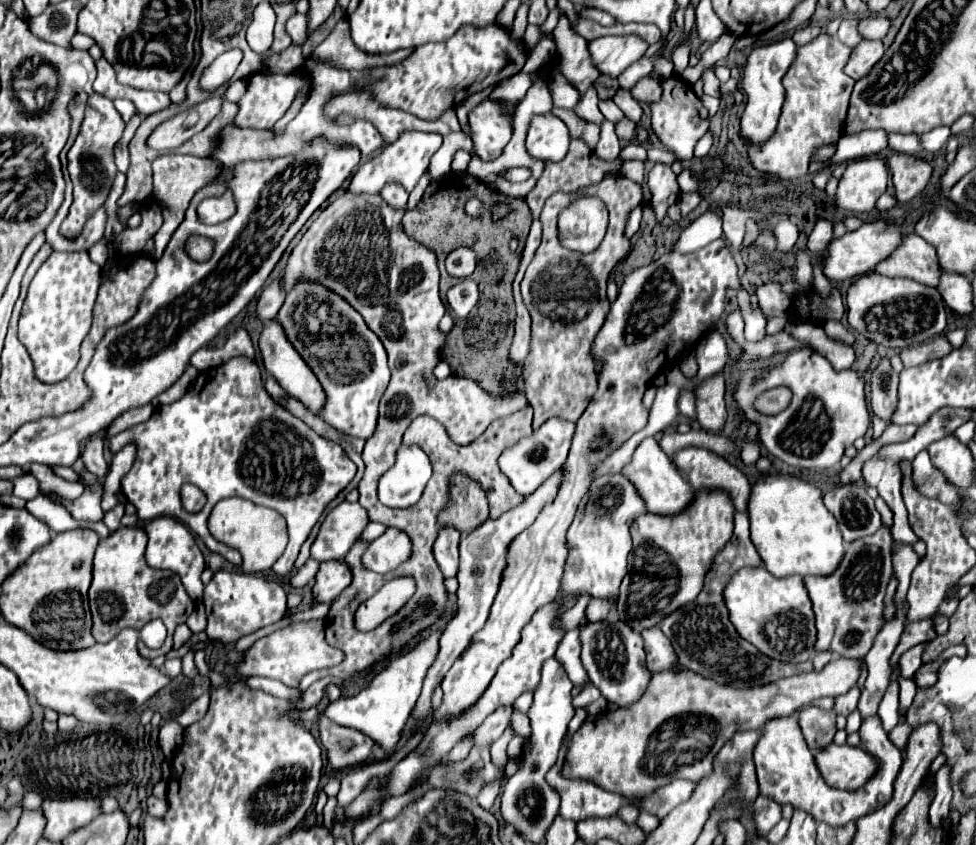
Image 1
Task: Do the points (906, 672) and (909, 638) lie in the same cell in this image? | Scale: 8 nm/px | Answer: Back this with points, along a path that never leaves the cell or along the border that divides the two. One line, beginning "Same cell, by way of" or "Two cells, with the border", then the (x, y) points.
Two cells, with the border (899, 664), (899, 660), (905, 652), (907, 652), (913, 646), (917, 646), (917, 644), (926, 643)

